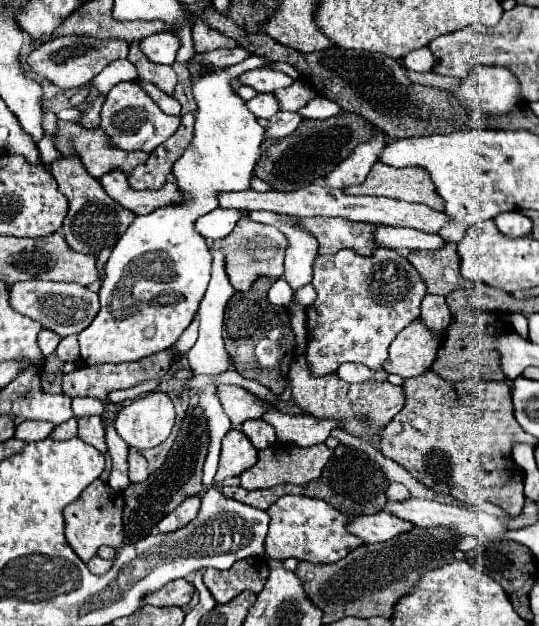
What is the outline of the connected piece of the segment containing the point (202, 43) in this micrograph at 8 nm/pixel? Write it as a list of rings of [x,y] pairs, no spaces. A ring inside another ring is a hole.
[[[201,17],[193,19],[193,39],[195,39],[195,51],[205,53],[219,47],[235,47],[235,41],[231,41],[227,35],[221,35],[219,31],[213,31],[211,25],[205,25]]]

